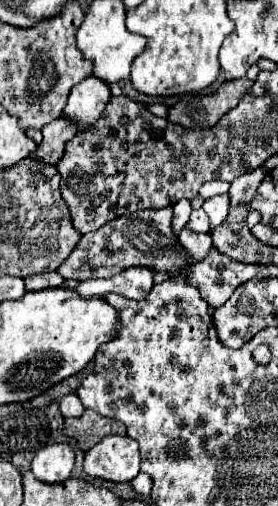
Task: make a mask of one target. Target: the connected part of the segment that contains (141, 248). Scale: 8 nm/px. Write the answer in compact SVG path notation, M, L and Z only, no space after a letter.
M173 208L139 210L129 216L115 218L101 230L83 234L57 272L65 280L79 282L89 278L111 278L129 266L151 266L157 272L173 272L173 276L179 276L185 272L185 252L171 230L171 218Z

